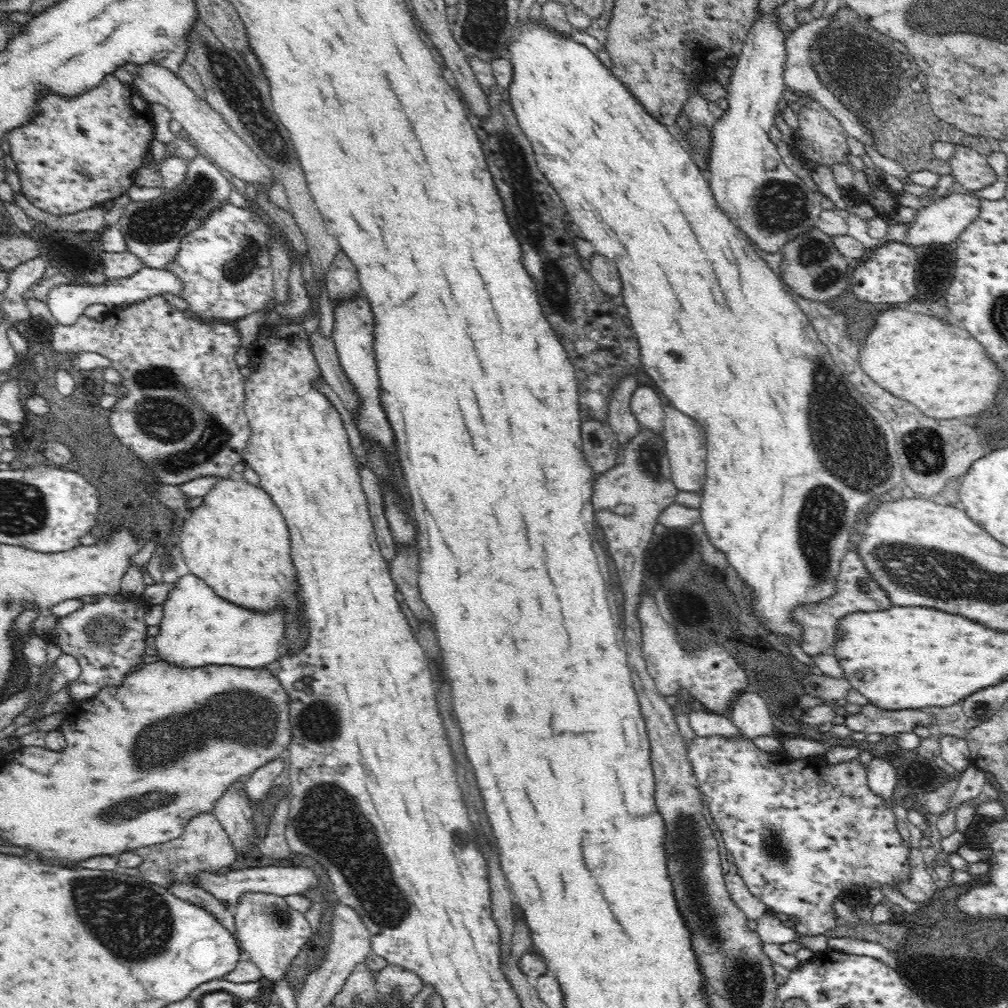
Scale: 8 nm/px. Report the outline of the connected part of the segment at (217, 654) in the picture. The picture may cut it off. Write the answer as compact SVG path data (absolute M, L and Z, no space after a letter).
M190 573L182 576L182 578L178 578L178 580L176 580L176 584L170 588L170 592L168 592L168 596L166 596L164 604L162 604L162 622L160 622L160 626L156 628L156 634L152 634L150 644L154 646L156 654L162 658L163 662L168 662L168 664L180 666L182 668L200 667L209 664L230 665L242 668L272 668L273 665L276 664L277 660L284 654L284 651L281 651L281 648L283 648L283 644L281 644L281 642L284 637L285 619L284 615L281 614L281 611L272 611L265 615L236 606L236 604L229 603L227 600L214 595L213 591L210 590L208 586L205 586L204 582L196 578L196 576L192 576L192 573Z

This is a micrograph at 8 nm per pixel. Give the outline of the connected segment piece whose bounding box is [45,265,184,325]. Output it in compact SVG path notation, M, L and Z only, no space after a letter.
M146 265L138 269L131 277L109 278L101 285L56 284L50 288L45 303L59 323L72 325L77 317L84 315L84 309L90 304L104 304L107 307L120 308L120 305L128 304L129 301L160 296L165 292L179 296L182 288L184 288L182 279L176 273L172 273L170 269L158 269Z

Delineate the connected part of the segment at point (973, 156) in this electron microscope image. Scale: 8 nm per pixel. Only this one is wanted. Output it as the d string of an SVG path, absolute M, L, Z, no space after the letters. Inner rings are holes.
M955 145L948 161L955 180L969 191L977 192L998 179L986 158L967 145Z

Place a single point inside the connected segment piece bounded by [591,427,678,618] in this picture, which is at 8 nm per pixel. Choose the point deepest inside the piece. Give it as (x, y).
(628, 498)

